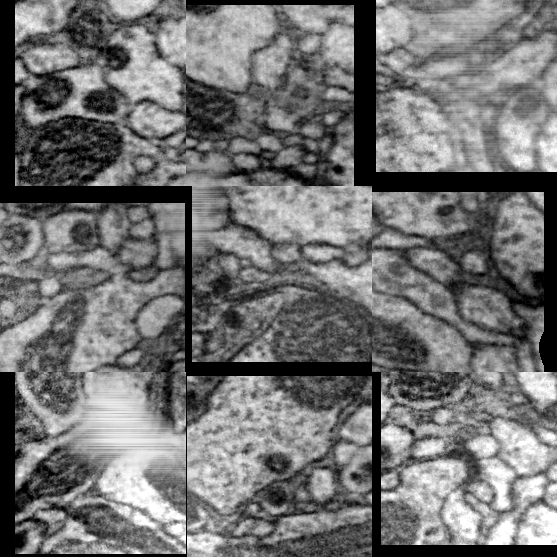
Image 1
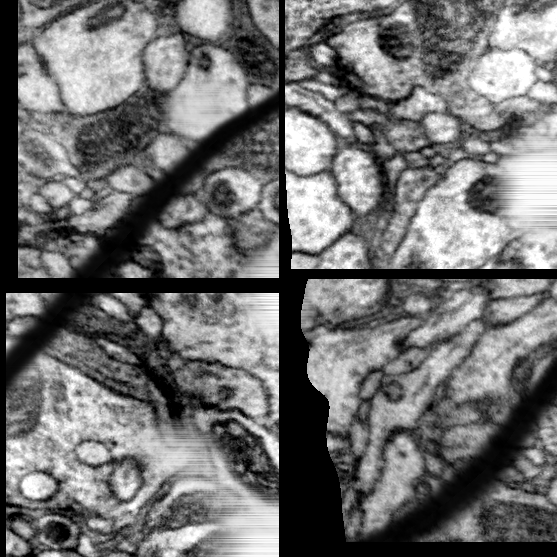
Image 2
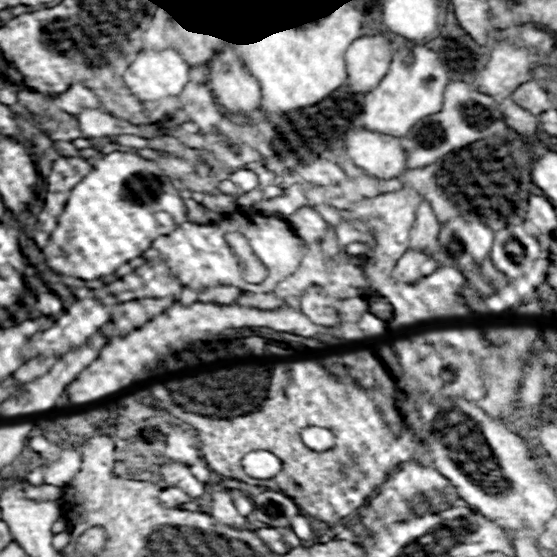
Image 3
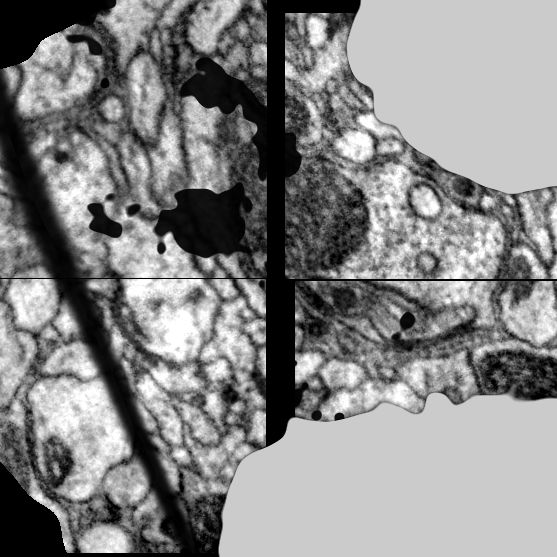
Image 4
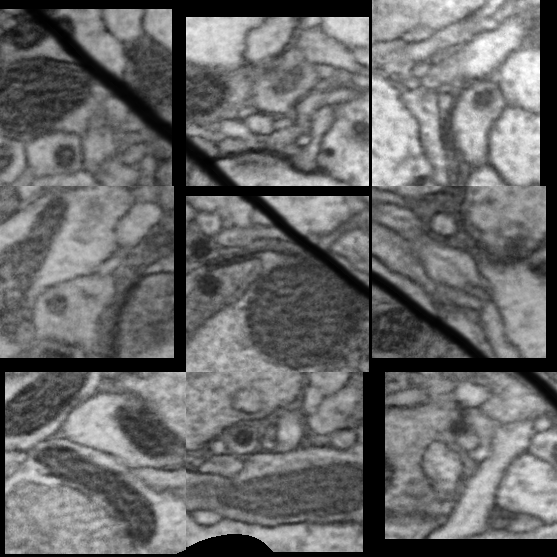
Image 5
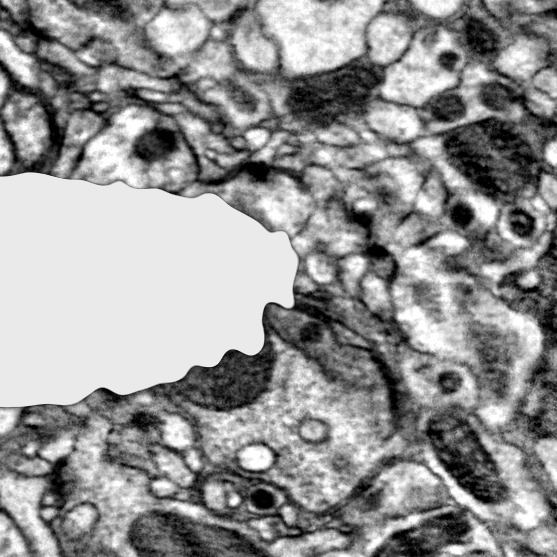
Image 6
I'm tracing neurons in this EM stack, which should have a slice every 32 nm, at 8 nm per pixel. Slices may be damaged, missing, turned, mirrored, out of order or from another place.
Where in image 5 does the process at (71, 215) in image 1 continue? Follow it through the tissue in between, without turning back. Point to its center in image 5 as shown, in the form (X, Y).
(54, 154)

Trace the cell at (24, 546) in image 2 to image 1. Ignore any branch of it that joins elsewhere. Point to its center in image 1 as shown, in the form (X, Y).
(321, 484)

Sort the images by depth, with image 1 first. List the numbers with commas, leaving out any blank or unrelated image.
1, 5, 4, 6, 3, 2

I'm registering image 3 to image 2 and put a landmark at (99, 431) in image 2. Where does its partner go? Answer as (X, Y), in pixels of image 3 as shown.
(326, 417)

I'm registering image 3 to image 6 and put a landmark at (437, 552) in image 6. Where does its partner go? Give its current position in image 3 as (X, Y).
(451, 555)

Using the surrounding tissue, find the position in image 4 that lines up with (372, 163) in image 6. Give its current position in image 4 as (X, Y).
(180, 430)

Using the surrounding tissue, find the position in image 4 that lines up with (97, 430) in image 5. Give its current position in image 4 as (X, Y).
(541, 315)

